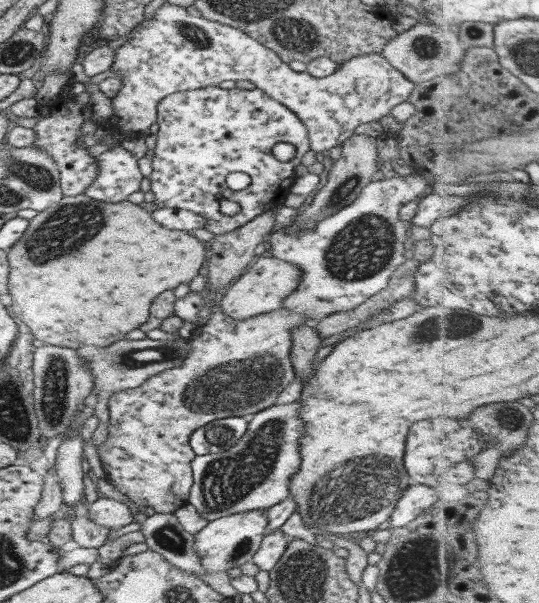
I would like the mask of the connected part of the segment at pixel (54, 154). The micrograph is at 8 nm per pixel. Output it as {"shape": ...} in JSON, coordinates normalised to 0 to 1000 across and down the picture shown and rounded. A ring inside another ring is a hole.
{"shape":[[[113,153],[104,163],[87,166],[80,172],[72,172],[74,184],[69,191],[71,204],[61,217],[65,221],[65,235],[61,247],[76,247],[83,254],[95,257],[95,264],[102,267],[111,287],[111,302],[115,320],[121,327],[139,327],[154,323],[158,313],[169,308],[176,300],[182,285],[180,260],[169,260],[163,247],[150,247],[143,240],[143,232],[150,226],[152,206],[165,199],[169,191],[167,179],[154,176],[143,166],[143,159]]]}

